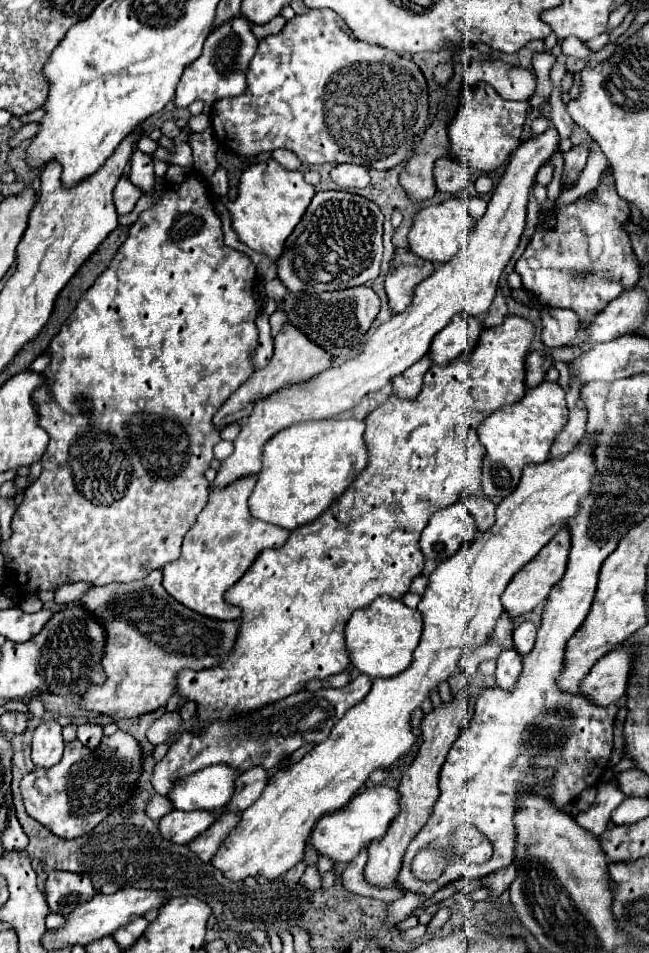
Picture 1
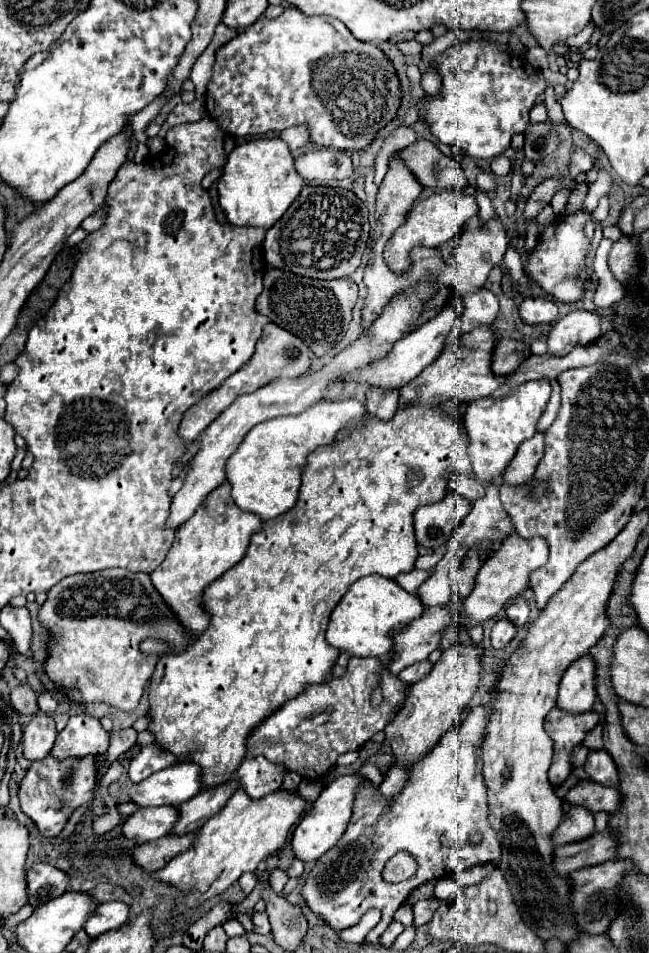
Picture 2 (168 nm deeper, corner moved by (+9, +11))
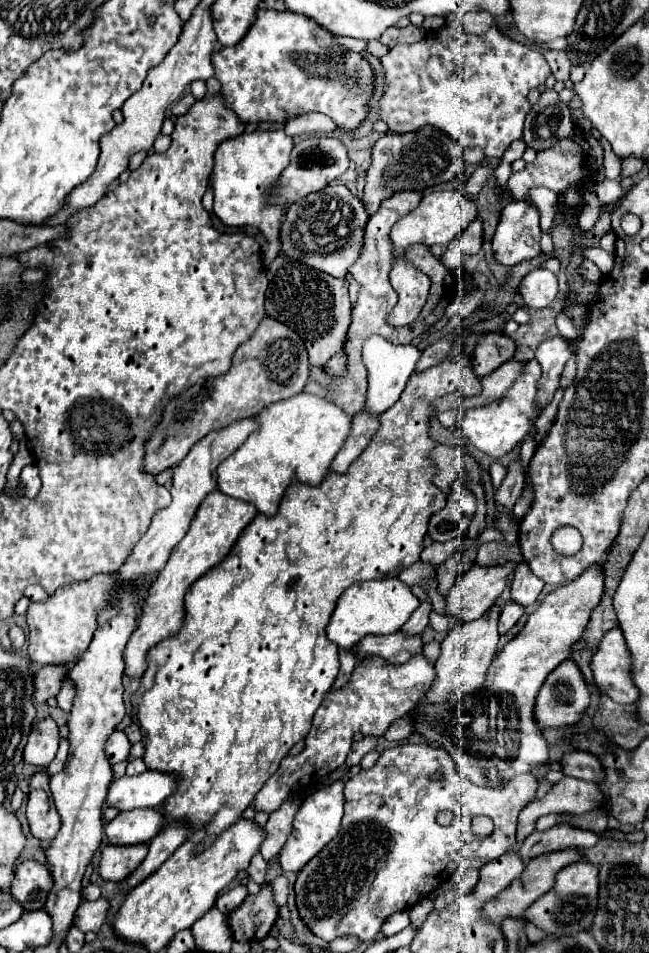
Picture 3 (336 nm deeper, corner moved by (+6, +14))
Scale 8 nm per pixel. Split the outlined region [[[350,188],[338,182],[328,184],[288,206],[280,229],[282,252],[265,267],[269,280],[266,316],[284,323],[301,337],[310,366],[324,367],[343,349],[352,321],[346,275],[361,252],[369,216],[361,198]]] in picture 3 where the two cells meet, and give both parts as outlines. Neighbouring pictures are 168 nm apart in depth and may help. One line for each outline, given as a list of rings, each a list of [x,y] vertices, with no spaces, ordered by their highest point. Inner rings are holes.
[[[338,182],[328,184],[324,189],[288,206],[280,229],[282,253],[318,272],[346,278],[349,266],[361,252],[365,225],[369,219],[361,198],[356,196],[353,189],[349,191],[350,188]]]
[[[280,253],[267,265],[269,286],[264,301],[266,316],[293,329],[301,337],[308,353],[310,366],[324,367],[325,363],[343,349],[352,321],[352,304],[348,294],[349,282],[328,273],[318,272],[302,261]]]

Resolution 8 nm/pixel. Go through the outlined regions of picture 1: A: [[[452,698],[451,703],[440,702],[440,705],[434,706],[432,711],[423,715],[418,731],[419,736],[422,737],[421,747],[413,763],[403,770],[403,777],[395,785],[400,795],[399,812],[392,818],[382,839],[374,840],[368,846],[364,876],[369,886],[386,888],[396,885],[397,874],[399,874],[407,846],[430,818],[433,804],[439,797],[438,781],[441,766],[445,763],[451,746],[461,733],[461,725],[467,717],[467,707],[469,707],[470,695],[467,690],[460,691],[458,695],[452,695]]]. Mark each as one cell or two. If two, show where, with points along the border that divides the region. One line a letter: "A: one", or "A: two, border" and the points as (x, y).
A: one

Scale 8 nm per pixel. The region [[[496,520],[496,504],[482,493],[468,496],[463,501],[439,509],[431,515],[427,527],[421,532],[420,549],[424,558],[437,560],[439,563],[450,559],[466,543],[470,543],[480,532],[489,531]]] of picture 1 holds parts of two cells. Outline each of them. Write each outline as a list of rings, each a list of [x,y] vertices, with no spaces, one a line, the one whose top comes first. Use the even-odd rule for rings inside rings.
[[[476,493],[468,496],[465,505],[473,514],[479,533],[489,531],[493,527],[496,520],[496,504],[492,499],[488,499],[482,493]]]
[[[463,501],[439,509],[421,532],[420,549],[424,558],[439,563],[450,559],[466,543],[479,535],[475,518]]]

